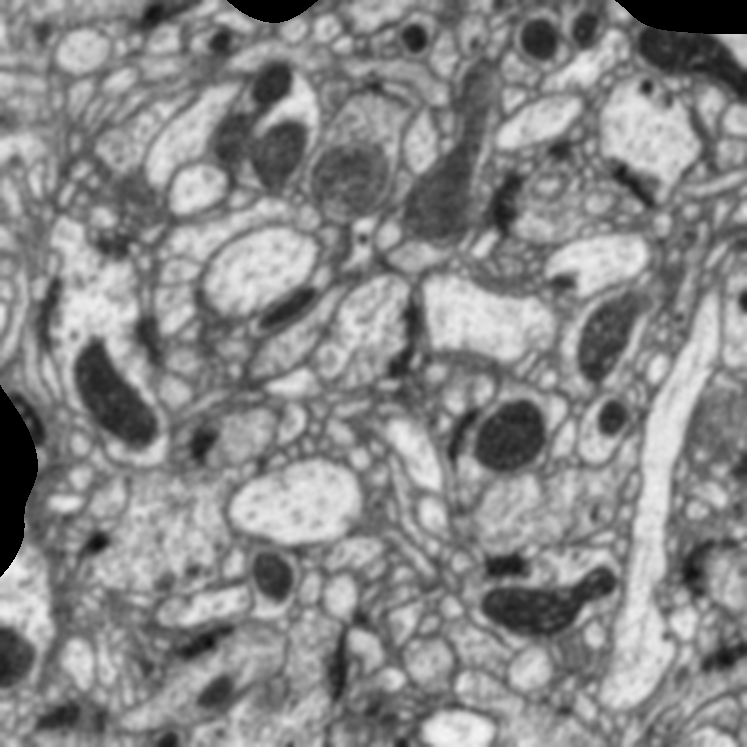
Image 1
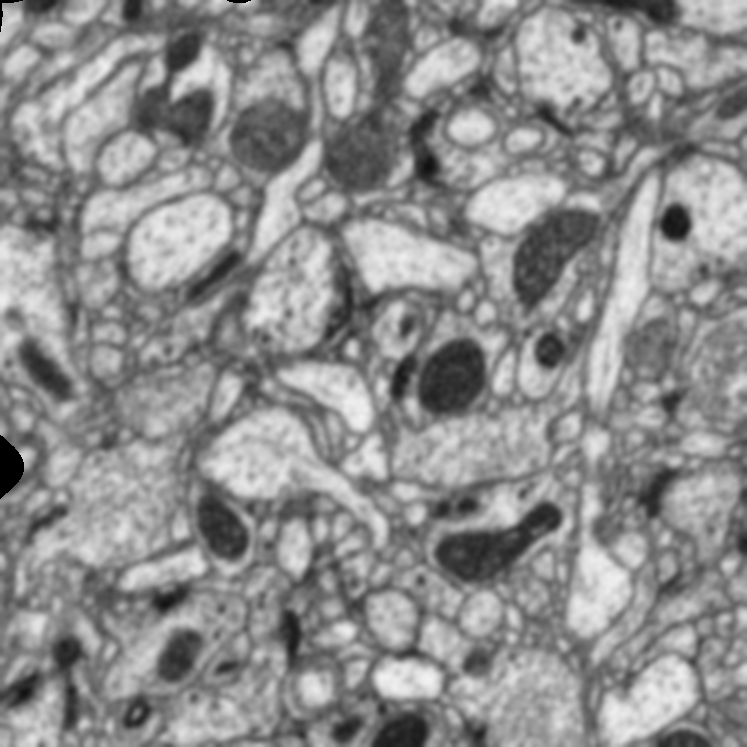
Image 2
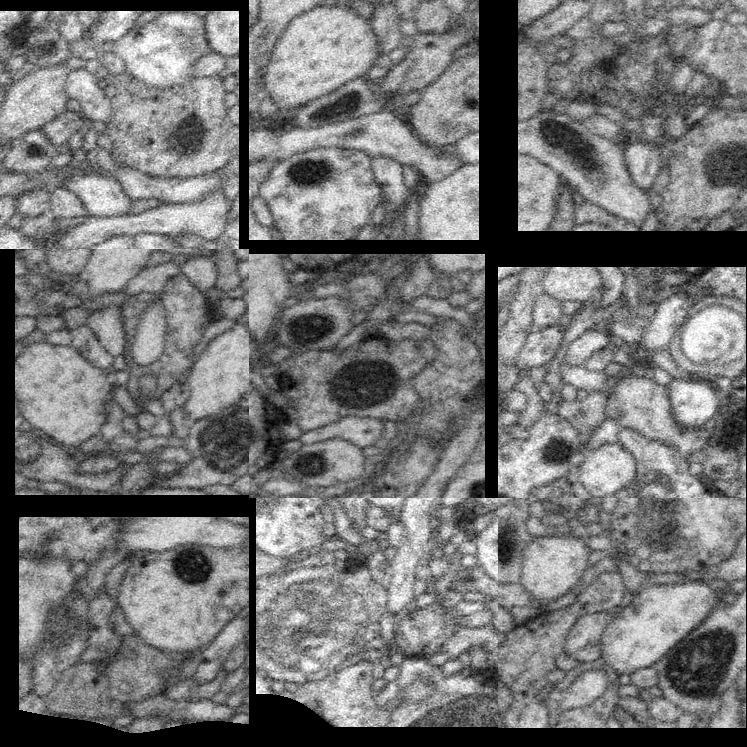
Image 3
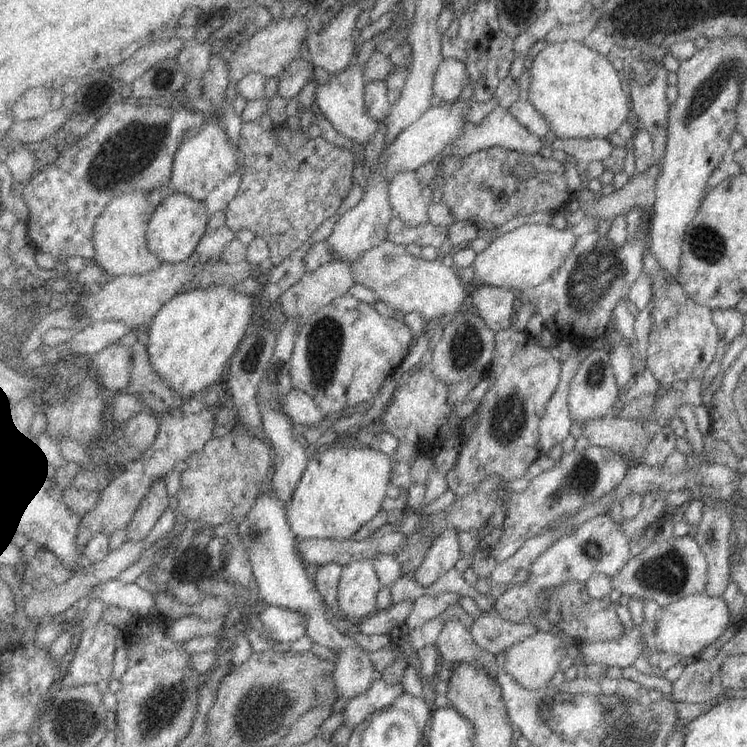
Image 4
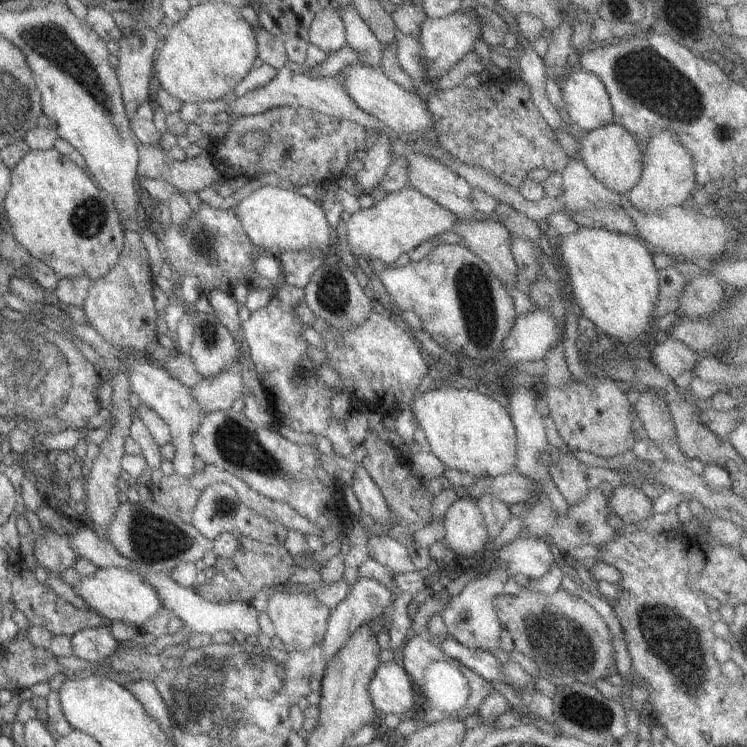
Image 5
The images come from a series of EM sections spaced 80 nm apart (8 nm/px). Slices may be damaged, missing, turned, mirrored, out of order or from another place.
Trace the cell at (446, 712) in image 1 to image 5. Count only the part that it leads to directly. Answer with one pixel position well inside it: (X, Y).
(390, 690)

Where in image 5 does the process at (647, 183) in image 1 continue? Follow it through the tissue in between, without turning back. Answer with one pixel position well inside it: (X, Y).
(212, 48)

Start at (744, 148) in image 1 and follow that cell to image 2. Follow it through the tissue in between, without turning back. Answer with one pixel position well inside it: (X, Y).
(639, 87)

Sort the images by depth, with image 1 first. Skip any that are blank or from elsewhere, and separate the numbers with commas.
1, 2, 3, 4, 5

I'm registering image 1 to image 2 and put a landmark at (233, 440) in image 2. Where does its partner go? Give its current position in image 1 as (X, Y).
(288, 480)

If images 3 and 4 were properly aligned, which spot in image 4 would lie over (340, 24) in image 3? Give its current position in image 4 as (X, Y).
(173, 341)

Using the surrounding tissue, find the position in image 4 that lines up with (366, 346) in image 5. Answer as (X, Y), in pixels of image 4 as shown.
(436, 395)

